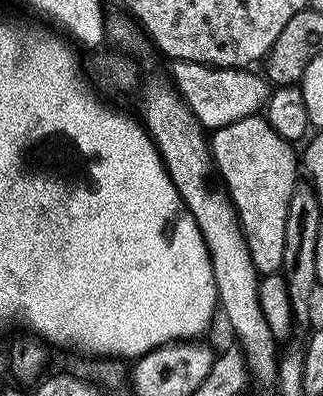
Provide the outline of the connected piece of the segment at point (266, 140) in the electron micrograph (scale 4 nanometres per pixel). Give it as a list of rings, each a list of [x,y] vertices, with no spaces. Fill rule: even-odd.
[[[262,115],[243,118],[242,121],[217,128],[211,134],[210,146],[219,174],[221,171],[225,182],[232,185],[230,199],[239,222],[242,225],[248,222],[248,215],[252,215],[252,207],[256,207],[256,211],[264,207],[264,211],[272,211],[272,215],[280,211],[280,245],[286,249],[288,204],[298,179],[298,153],[293,149],[295,146],[289,140],[278,137]],[[236,171],[244,171],[238,182]]]

